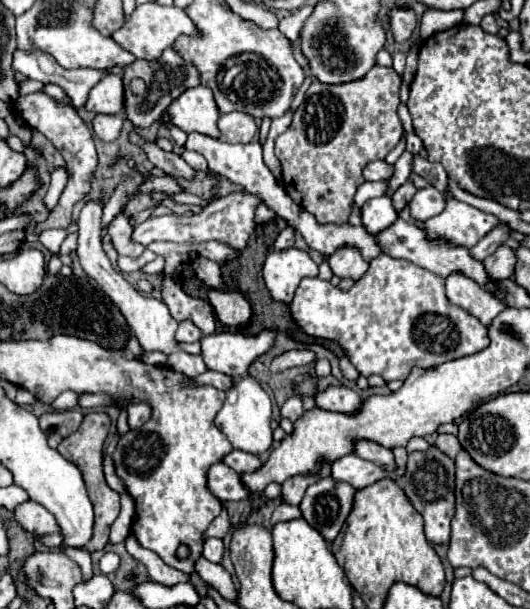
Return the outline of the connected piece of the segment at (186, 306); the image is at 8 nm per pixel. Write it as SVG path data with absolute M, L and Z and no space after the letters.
M173 278L163 280L161 298L169 306L169 312L177 322L191 320L205 336L215 332L215 314L211 304L207 300L187 296L181 290L181 284L175 282Z

